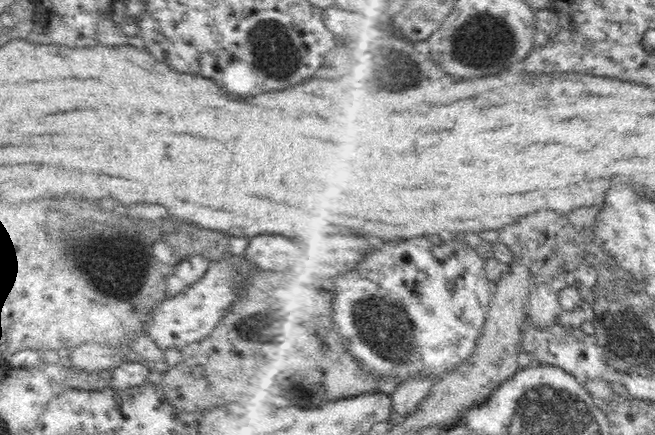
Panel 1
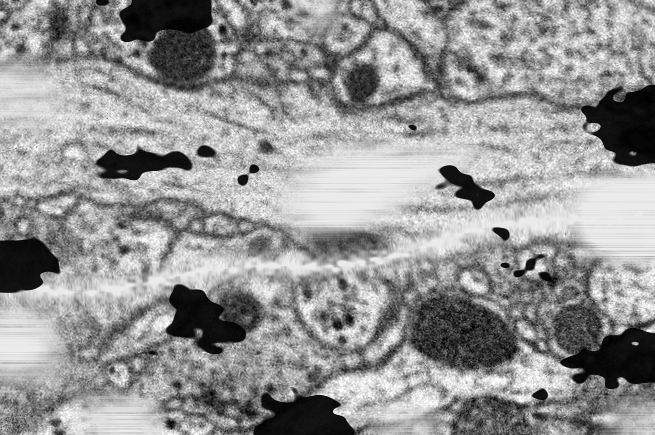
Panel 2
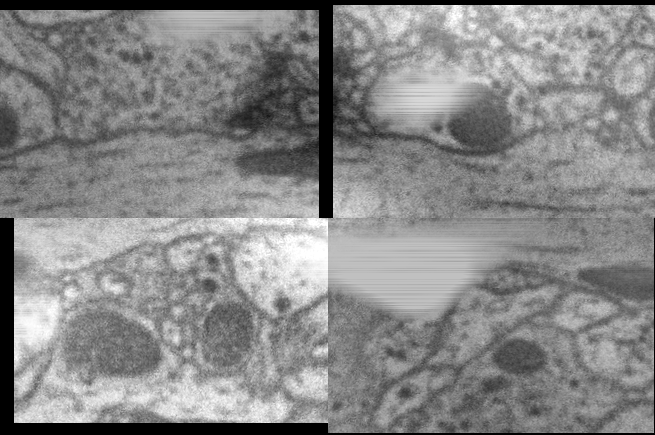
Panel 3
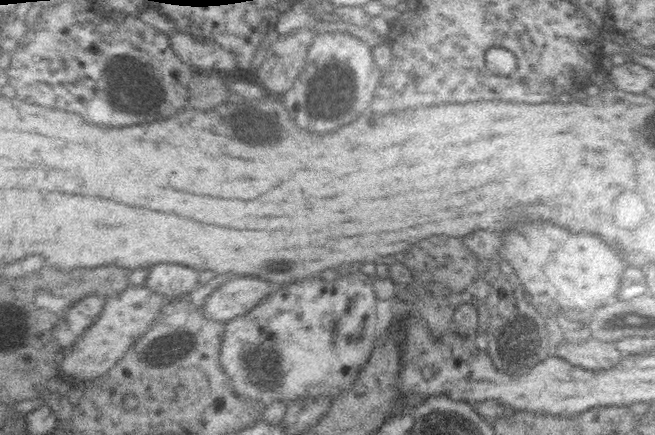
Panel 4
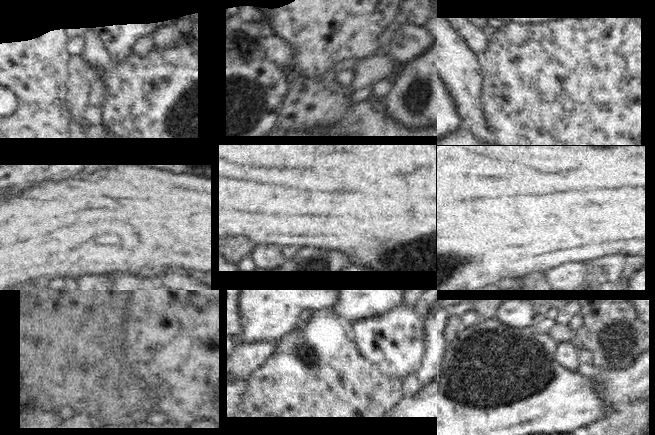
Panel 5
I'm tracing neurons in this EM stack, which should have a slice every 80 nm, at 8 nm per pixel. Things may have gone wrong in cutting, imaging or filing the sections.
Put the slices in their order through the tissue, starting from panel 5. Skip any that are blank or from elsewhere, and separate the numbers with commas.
5, 2, 3, 4, 1

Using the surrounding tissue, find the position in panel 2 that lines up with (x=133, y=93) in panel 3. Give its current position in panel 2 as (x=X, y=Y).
(x=520, y=58)

